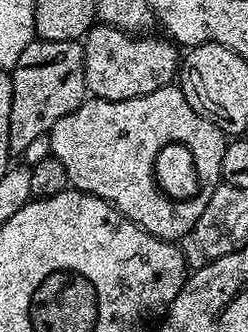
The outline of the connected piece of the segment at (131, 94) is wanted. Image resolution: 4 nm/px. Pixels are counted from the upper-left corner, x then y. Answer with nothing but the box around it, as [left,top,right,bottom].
[83,23,182,100]

